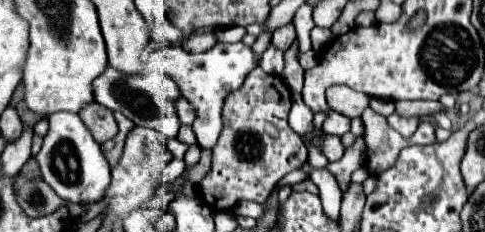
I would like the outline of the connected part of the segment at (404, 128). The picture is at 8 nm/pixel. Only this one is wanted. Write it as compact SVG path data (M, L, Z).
M391 114L391 116L387 116L387 122L389 122L403 138L411 138L413 132L415 132L415 128L417 128L417 124L419 124L419 118L401 118L401 116L397 116L397 114Z

